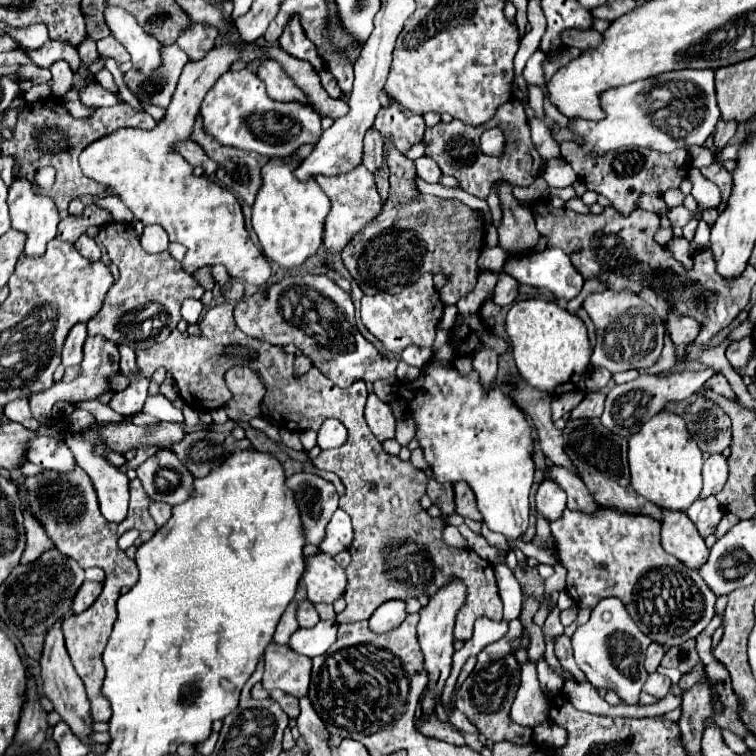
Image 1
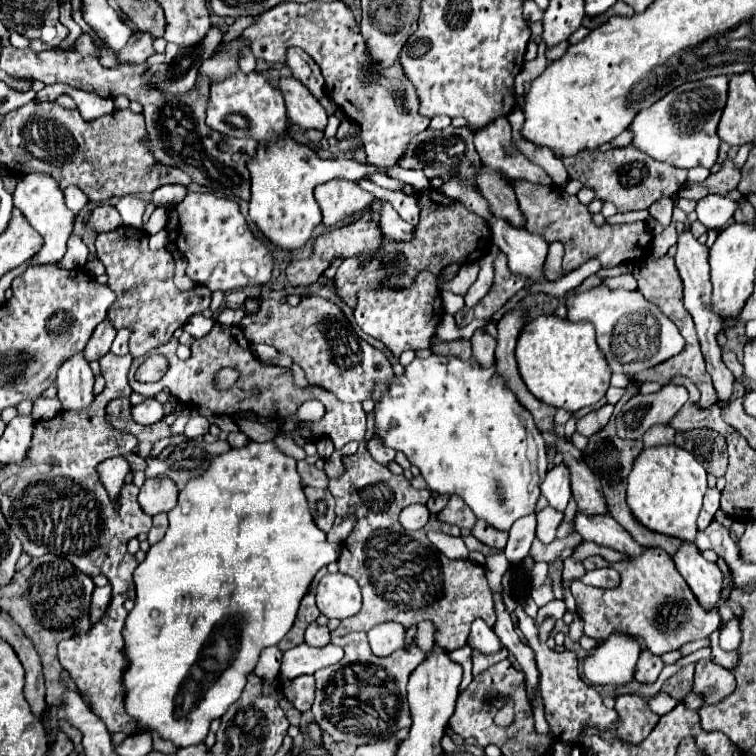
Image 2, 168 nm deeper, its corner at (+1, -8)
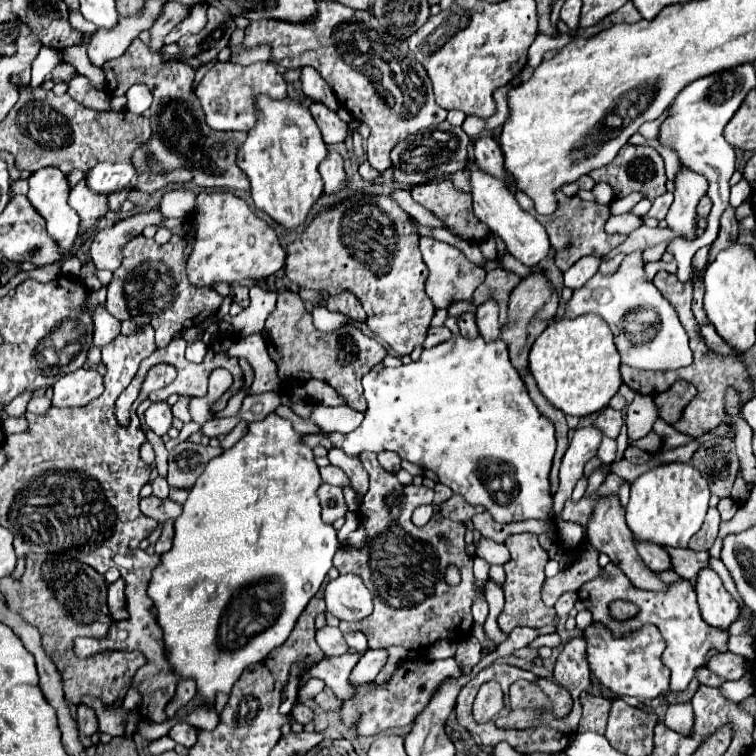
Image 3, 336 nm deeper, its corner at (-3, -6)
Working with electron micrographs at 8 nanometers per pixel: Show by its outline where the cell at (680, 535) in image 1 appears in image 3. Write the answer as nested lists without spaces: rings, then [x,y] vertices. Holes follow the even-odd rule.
[[[712,568],[700,570],[698,582],[696,582],[696,594],[698,594],[698,606],[702,612],[702,618],[710,626],[728,630],[730,624],[736,622],[740,614],[740,606],[728,594],[720,576]]]

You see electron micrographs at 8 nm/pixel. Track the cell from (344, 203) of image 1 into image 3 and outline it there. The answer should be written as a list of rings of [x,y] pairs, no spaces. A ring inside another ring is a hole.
[[[334,150],[328,152],[328,156],[324,158],[324,162],[320,166],[320,174],[322,174],[322,180],[324,180],[324,192],[336,194],[344,186],[344,180],[346,180],[342,156]]]

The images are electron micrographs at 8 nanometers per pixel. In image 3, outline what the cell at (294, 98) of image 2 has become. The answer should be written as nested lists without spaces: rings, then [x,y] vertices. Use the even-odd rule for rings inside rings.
[[[318,102],[310,104],[310,112],[312,112],[312,116],[314,116],[326,144],[340,144],[340,142],[346,140],[348,124],[342,122],[336,112],[328,110],[326,106],[322,106]]]

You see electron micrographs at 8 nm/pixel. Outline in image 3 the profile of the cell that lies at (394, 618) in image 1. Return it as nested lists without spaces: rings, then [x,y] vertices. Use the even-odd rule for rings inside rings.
[[[368,650],[362,654],[362,658],[358,660],[358,664],[354,666],[352,674],[350,674],[350,684],[352,686],[360,686],[360,684],[368,684],[374,682],[380,668],[386,664],[386,650]]]

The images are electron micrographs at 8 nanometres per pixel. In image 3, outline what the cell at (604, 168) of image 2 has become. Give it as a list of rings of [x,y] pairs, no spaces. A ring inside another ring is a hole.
[[[626,144],[622,146],[622,150],[618,152],[618,158],[614,158],[614,162],[610,162],[604,168],[598,168],[594,172],[590,172],[590,176],[596,182],[606,182],[614,188],[614,198],[622,198],[628,196],[630,192],[646,192],[648,200],[654,200],[658,196],[662,196],[666,192],[666,174],[664,174],[664,160],[662,156],[650,148],[650,146],[634,146],[634,144]]]

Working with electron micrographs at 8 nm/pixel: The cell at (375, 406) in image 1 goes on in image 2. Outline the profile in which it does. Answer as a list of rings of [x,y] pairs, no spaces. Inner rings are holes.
[[[372,436],[372,438],[368,440],[368,450],[370,450],[372,458],[374,458],[376,462],[384,464],[384,466],[386,466],[390,460],[394,460],[394,456],[396,456],[396,452],[394,452],[392,448],[386,448],[386,444],[382,444],[382,440],[378,440],[378,436]]]

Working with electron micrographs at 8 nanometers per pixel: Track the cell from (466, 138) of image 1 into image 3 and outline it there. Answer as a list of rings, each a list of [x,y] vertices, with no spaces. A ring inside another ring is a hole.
[[[450,122],[430,126],[426,130],[420,130],[418,134],[412,134],[410,138],[404,138],[390,152],[394,182],[412,188],[418,184],[442,180],[442,178],[462,170],[464,164],[468,162],[468,142],[470,142],[470,138],[466,136],[466,132],[458,126],[452,126]]]

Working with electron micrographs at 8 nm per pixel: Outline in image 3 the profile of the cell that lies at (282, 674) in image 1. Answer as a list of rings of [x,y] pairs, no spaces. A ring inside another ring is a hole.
[[[312,678],[312,680],[308,680],[306,686],[300,690],[298,700],[300,700],[300,702],[310,702],[318,692],[322,692],[322,688],[324,688],[324,682],[318,680],[318,678]]]

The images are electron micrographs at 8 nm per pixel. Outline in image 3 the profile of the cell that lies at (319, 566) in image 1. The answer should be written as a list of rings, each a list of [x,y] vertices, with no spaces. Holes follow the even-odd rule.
[[[354,574],[330,580],[324,590],[324,600],[328,612],[338,620],[362,620],[372,612],[372,594],[364,586],[362,578]]]

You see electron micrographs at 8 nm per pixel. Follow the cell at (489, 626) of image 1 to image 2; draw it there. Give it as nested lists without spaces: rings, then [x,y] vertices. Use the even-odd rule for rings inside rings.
[[[474,620],[472,622],[468,646],[472,650],[482,652],[482,654],[498,654],[502,650],[502,642],[494,634],[494,630],[490,626],[486,626],[484,620]]]

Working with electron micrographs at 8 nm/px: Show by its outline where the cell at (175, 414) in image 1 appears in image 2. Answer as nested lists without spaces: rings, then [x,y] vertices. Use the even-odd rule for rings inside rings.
[[[200,414],[190,416],[190,420],[188,420],[186,428],[184,428],[184,436],[196,438],[196,436],[200,436],[200,434],[206,434],[206,432],[208,432],[208,426],[210,426],[210,422],[208,422],[204,416],[200,416]]]

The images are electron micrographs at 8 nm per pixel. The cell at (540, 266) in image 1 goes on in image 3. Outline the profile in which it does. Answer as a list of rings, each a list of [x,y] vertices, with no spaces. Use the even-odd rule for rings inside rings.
[[[474,160],[466,164],[466,170],[470,172],[470,194],[474,200],[476,218],[482,220],[482,224],[486,224],[494,234],[498,234],[506,244],[506,250],[522,264],[536,266],[542,258],[546,258],[550,250],[550,240],[544,226],[538,220],[534,220],[530,214],[526,214],[526,210],[520,208],[520,204],[516,202],[514,194],[506,188],[506,184],[480,170]]]

